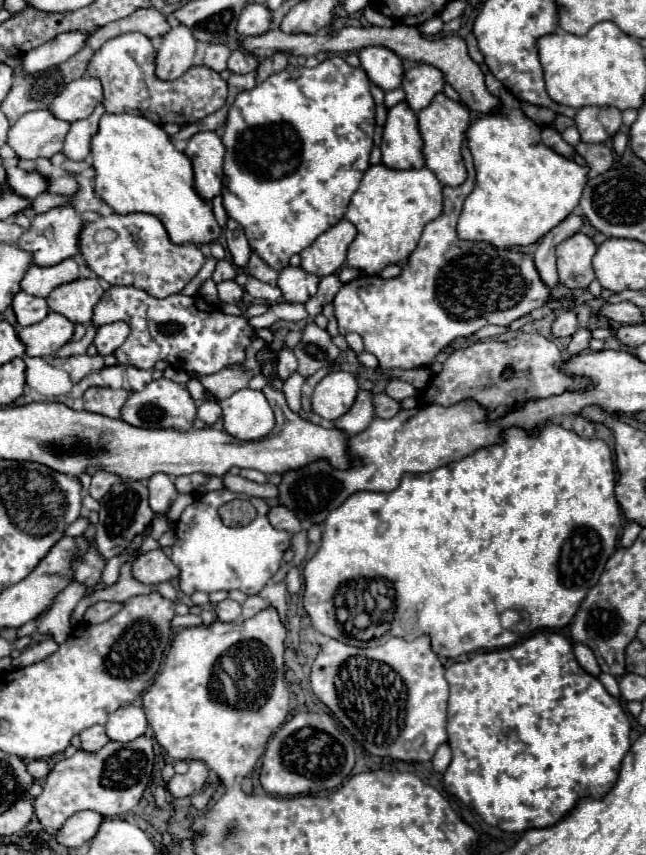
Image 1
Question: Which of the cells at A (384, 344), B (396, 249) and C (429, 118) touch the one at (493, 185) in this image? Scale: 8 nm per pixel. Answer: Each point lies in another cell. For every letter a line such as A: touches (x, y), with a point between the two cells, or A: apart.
A: touches (462, 206)
B: apart
C: touches (466, 130)

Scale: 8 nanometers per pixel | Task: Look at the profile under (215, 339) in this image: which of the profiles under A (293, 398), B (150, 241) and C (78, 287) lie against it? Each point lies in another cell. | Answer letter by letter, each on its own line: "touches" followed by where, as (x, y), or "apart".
A: apart
B: touches (147, 292)
C: touches (95, 305)

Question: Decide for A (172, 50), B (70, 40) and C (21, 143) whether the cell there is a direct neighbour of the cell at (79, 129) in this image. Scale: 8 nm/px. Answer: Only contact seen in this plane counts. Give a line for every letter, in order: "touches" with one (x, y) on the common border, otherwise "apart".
A: apart
B: apart
C: touches (65, 137)

